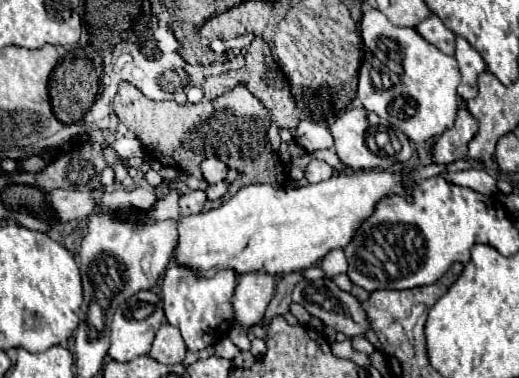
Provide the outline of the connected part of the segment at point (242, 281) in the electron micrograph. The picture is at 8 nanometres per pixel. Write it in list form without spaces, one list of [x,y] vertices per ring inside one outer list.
[[[241,274],[237,278],[237,288],[233,296],[235,326],[229,332],[229,338],[239,346],[239,350],[249,350],[251,342],[245,336],[245,330],[255,326],[271,302],[275,292],[273,274]]]

